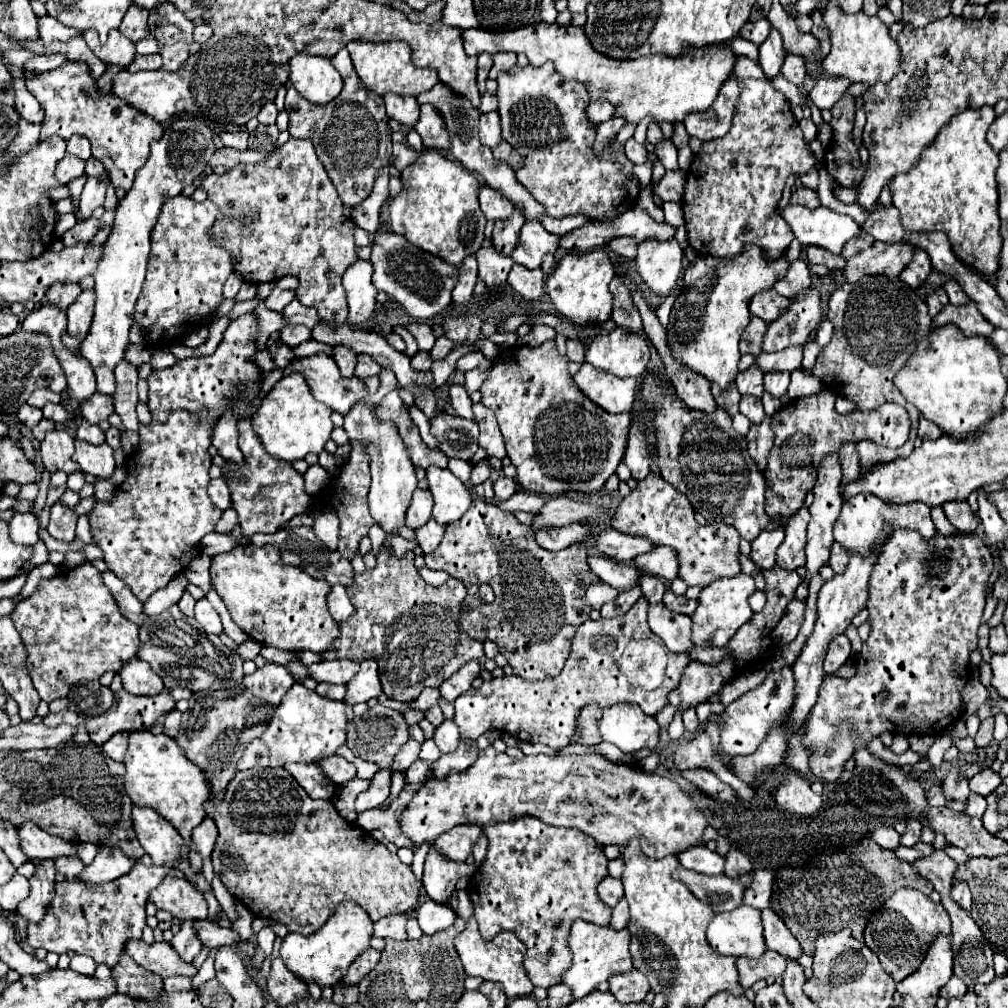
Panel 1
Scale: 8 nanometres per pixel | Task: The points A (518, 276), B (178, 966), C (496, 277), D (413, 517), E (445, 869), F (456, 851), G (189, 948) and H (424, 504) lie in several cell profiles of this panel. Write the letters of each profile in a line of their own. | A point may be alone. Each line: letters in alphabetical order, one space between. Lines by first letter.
A
B
C
D H
E
F
G

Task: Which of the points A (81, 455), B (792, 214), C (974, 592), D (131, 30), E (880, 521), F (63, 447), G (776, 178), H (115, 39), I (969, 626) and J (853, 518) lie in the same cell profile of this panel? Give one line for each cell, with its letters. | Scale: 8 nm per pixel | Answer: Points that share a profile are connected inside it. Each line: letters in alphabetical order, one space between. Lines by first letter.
A
B
C I
D
E J
F
G
H

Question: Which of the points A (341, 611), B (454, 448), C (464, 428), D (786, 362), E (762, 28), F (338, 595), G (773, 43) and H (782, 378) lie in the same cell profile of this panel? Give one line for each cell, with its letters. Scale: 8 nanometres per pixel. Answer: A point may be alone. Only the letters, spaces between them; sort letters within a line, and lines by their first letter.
A F
B C
D
E
G
H

